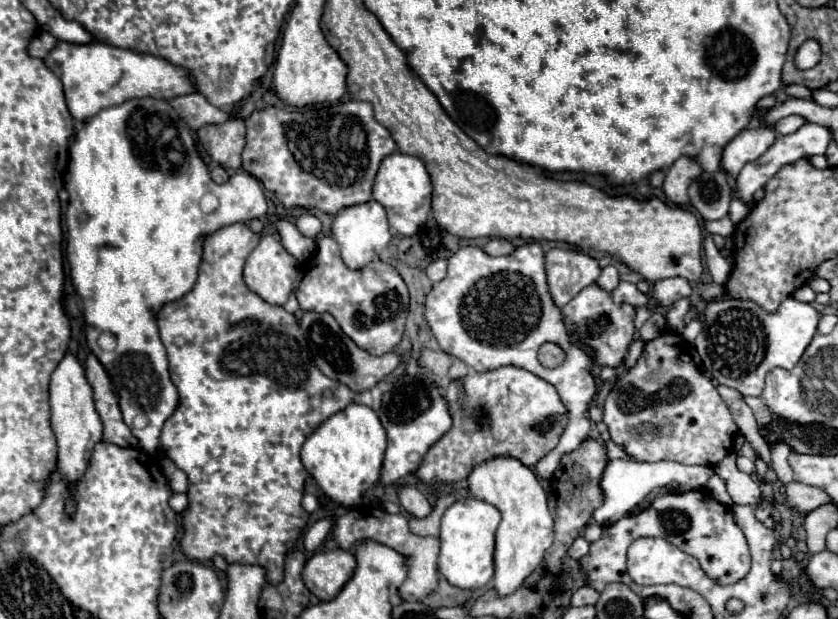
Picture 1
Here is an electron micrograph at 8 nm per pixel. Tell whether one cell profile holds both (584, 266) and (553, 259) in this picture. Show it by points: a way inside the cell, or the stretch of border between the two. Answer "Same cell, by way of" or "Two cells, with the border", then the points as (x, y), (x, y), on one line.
Same cell, by way of (572, 256)

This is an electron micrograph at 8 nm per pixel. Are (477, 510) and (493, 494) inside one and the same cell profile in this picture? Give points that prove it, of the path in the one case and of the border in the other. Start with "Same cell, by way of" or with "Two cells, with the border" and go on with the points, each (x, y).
Two cells, with the border (469, 495), (485, 501), (489, 505), (493, 505), (501, 513), (501, 522), (495, 533), (495, 550), (493, 553), (494, 575), (491, 586)

